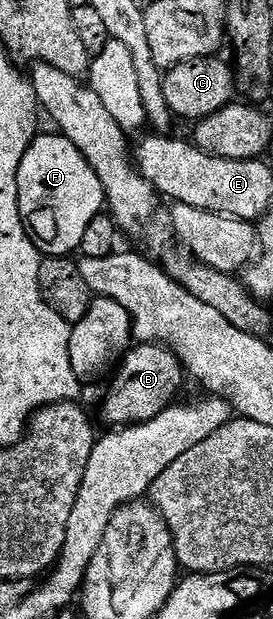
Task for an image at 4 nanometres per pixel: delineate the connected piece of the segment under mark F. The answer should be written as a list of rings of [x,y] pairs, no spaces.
[[[58,133],[43,134],[36,134],[25,157],[21,157],[21,169],[17,169],[19,215],[23,218],[25,229],[35,243],[40,256],[61,255],[67,257],[79,251],[81,237],[85,237],[85,229],[88,227],[89,221],[93,221],[93,217],[101,214],[105,207],[105,200],[97,173],[79,152],[77,145],[73,145],[64,135]]]

